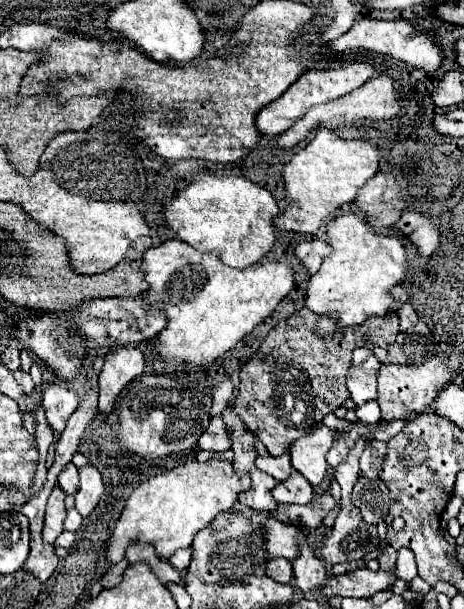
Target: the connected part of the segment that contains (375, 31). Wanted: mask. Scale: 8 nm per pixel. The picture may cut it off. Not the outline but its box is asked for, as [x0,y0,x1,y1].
[329,20,445,72]

